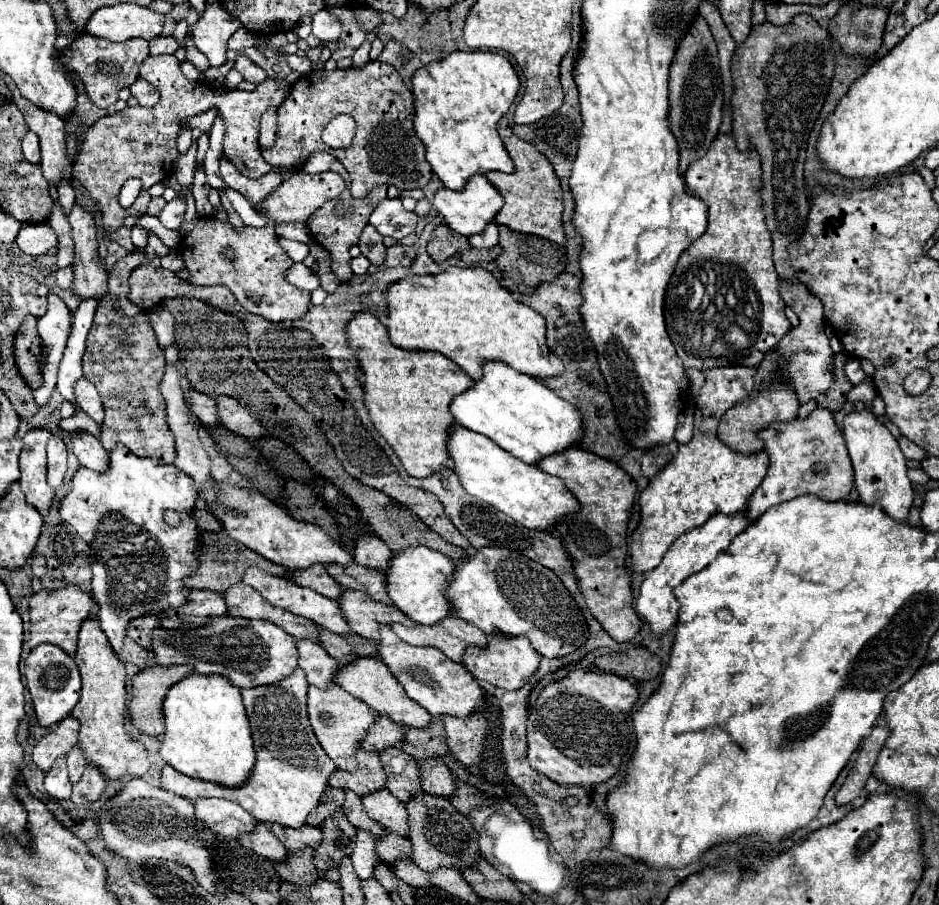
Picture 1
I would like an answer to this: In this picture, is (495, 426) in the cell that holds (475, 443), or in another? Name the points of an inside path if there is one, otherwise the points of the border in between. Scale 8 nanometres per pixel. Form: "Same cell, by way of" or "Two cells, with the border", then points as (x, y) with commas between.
Two cells, with the border (456, 425), (461, 425), (473, 432), (483, 434), (483, 436), (496, 442), (503, 450), (523, 460), (523, 462), (531, 464), (531, 466), (538, 466)

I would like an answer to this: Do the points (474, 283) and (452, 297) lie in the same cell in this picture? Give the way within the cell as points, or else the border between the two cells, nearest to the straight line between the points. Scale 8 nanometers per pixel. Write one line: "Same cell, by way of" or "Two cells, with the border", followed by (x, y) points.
Same cell, by way of (476, 291)

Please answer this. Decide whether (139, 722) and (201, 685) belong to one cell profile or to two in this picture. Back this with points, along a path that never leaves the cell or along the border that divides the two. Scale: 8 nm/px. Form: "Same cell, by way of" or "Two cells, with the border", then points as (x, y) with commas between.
Two cells, with the border (160, 737), (166, 730), (163, 702), (167, 697), (167, 692), (177, 682), (183, 681), (187, 676), (194, 674), (194, 672)

